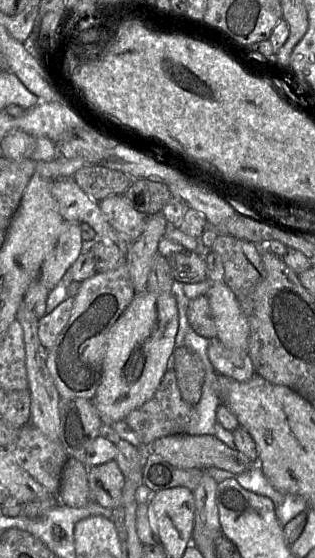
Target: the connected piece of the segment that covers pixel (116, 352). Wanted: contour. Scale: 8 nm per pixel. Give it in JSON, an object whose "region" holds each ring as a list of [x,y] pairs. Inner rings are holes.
{"region":[[[146,290],[134,296],[108,333],[102,379],[92,399],[103,424],[123,421],[131,411],[151,399],[176,348],[178,329],[179,311],[171,292],[153,294]]]}

